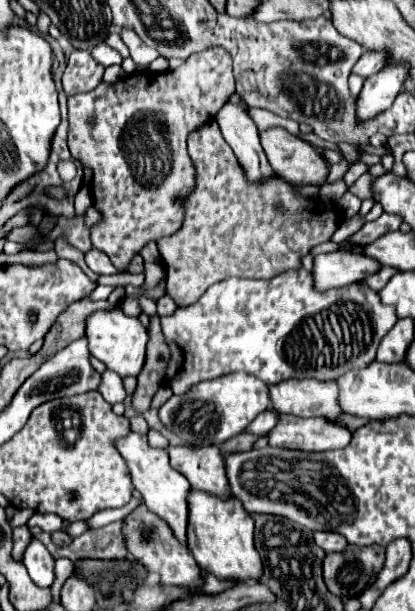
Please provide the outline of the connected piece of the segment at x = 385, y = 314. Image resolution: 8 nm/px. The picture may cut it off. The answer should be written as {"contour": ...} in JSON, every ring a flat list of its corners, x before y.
{"contour":[[288,270,272,280,228,278,210,286,196,304,178,308,172,316,162,318,162,332,172,352,166,384,174,394,184,394,202,380,214,380,230,372,248,372,266,384,278,384,290,378,338,380,344,372,366,368,374,360,380,340,396,320,394,308,380,304,376,292,362,282,320,292,314,288,308,270]]}

